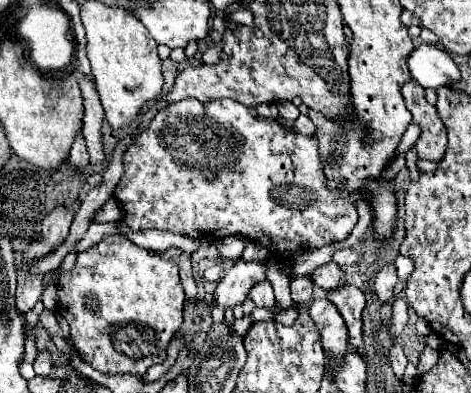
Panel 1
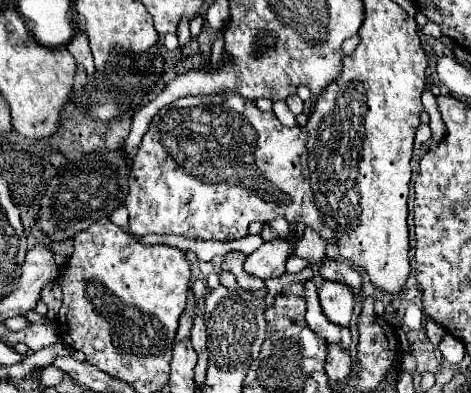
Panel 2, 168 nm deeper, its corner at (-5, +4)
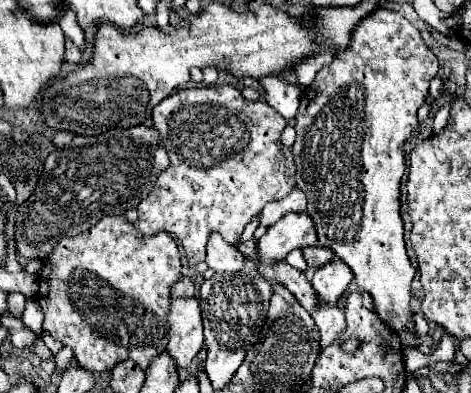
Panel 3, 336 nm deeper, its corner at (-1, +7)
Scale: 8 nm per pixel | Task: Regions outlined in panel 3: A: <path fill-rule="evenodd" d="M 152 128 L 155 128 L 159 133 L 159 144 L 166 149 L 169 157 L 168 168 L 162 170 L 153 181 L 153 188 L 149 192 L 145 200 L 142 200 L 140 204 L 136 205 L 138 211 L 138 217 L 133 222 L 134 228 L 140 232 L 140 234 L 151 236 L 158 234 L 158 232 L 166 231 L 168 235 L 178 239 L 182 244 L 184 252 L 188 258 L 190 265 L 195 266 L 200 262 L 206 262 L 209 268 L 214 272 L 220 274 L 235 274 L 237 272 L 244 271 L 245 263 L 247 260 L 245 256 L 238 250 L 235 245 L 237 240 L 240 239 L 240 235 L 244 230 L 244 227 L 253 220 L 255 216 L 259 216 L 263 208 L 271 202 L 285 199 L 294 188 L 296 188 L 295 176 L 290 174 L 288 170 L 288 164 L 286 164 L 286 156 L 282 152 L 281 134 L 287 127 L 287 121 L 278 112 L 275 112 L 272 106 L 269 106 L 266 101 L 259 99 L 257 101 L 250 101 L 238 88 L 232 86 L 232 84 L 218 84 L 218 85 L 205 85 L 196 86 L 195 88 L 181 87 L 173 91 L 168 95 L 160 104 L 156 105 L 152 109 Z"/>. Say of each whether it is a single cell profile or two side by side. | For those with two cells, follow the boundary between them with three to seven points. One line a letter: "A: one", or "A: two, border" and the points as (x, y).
A: two, border (234, 245), (219, 233), (214, 232), (208, 238), (206, 244), (205, 260)

